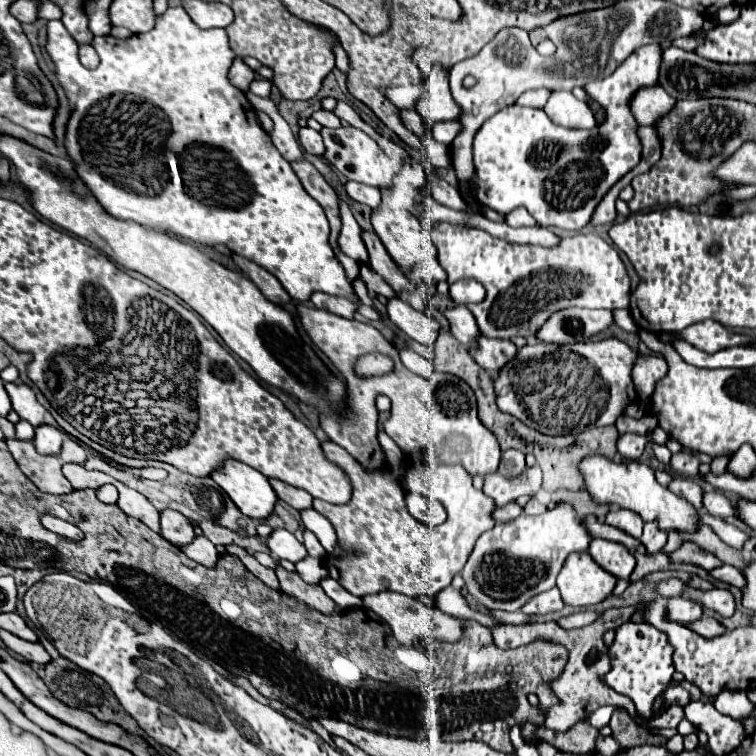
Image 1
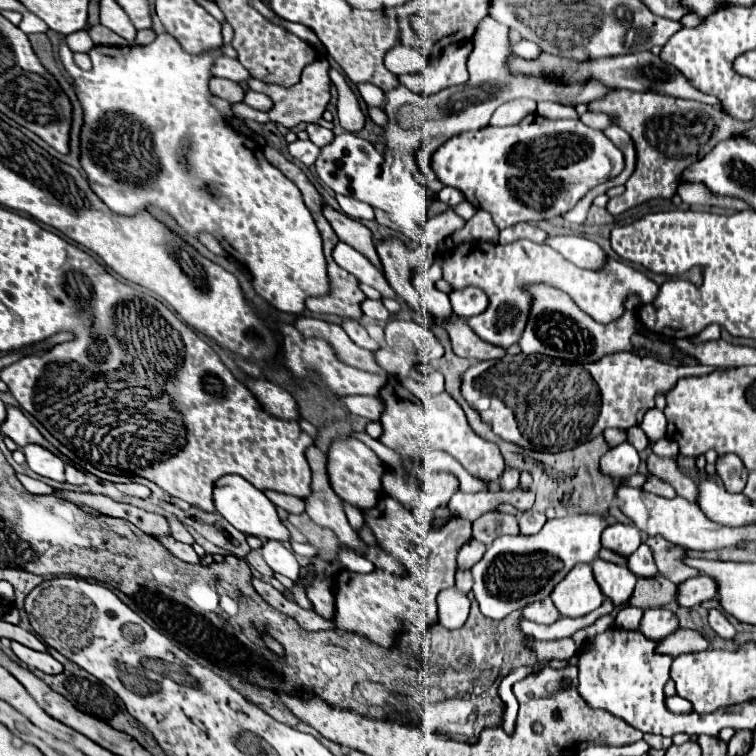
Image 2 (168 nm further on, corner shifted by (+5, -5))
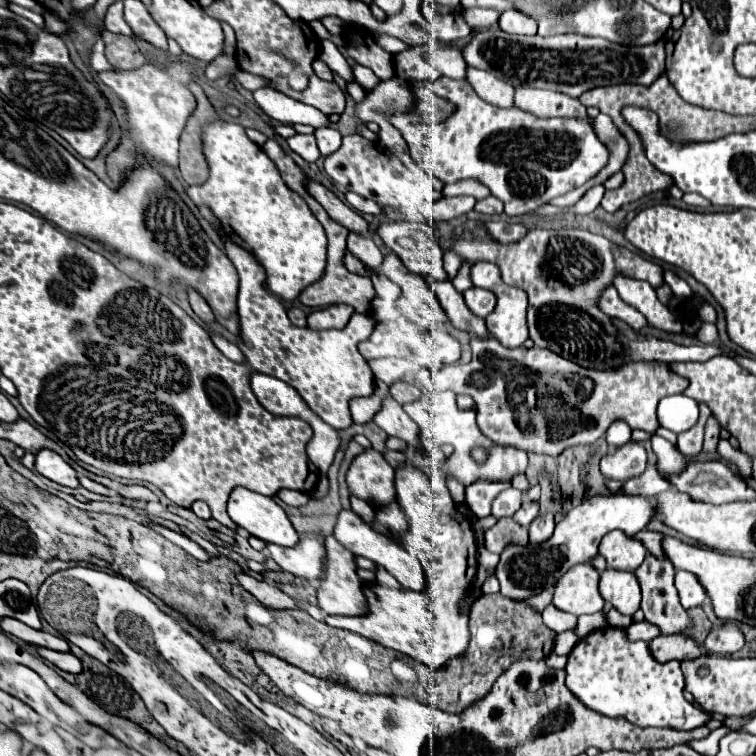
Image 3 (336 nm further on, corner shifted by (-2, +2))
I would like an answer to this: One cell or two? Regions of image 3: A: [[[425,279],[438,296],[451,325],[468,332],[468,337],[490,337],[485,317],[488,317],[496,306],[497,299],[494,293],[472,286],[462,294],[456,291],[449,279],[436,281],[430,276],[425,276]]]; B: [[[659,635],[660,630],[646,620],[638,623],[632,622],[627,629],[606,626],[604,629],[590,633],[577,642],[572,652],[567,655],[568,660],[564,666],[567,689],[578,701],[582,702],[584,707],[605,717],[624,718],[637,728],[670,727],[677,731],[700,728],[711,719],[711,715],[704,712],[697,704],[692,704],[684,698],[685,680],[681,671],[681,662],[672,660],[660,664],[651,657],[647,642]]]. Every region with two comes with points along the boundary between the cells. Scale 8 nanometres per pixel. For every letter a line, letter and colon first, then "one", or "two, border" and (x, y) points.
A: two, border (463, 294), (466, 306), (474, 314), (484, 319)
B: two, border (625, 629), (624, 633), (629, 639), (644, 640), (646, 642)

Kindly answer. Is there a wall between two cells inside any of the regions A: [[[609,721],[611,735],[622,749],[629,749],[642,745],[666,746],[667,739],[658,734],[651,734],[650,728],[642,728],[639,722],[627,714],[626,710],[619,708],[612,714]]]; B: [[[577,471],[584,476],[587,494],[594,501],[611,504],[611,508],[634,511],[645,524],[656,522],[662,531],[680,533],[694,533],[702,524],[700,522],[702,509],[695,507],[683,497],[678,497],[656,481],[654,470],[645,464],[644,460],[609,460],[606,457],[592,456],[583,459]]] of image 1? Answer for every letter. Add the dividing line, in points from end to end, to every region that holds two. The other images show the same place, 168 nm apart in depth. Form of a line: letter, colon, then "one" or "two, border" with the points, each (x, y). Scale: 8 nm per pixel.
A: one
B: one

